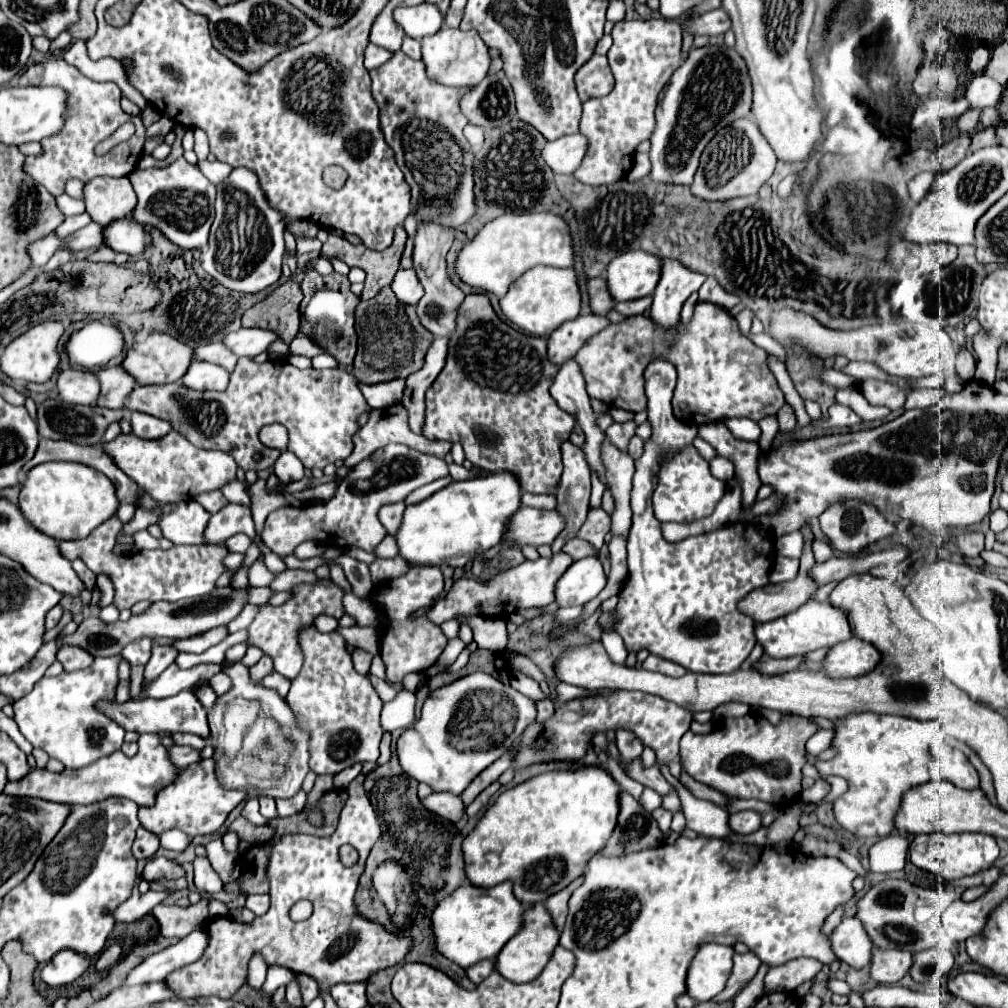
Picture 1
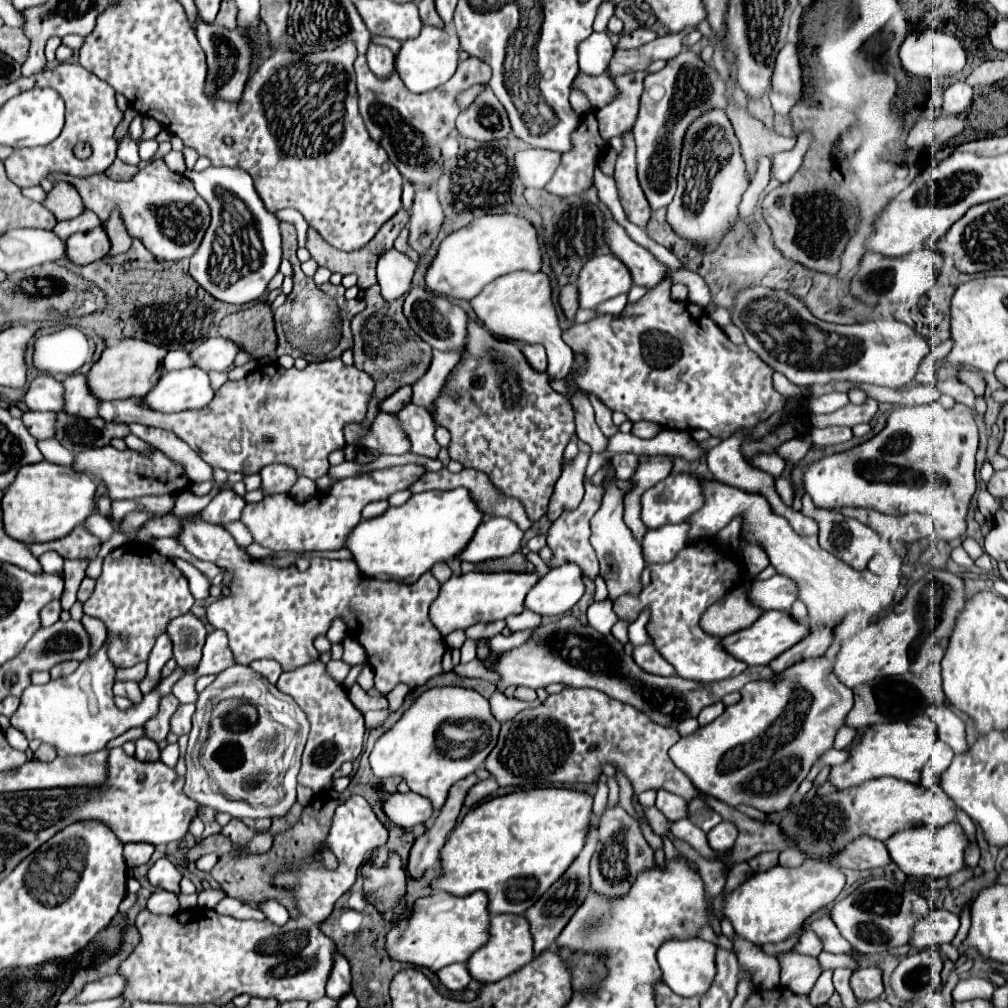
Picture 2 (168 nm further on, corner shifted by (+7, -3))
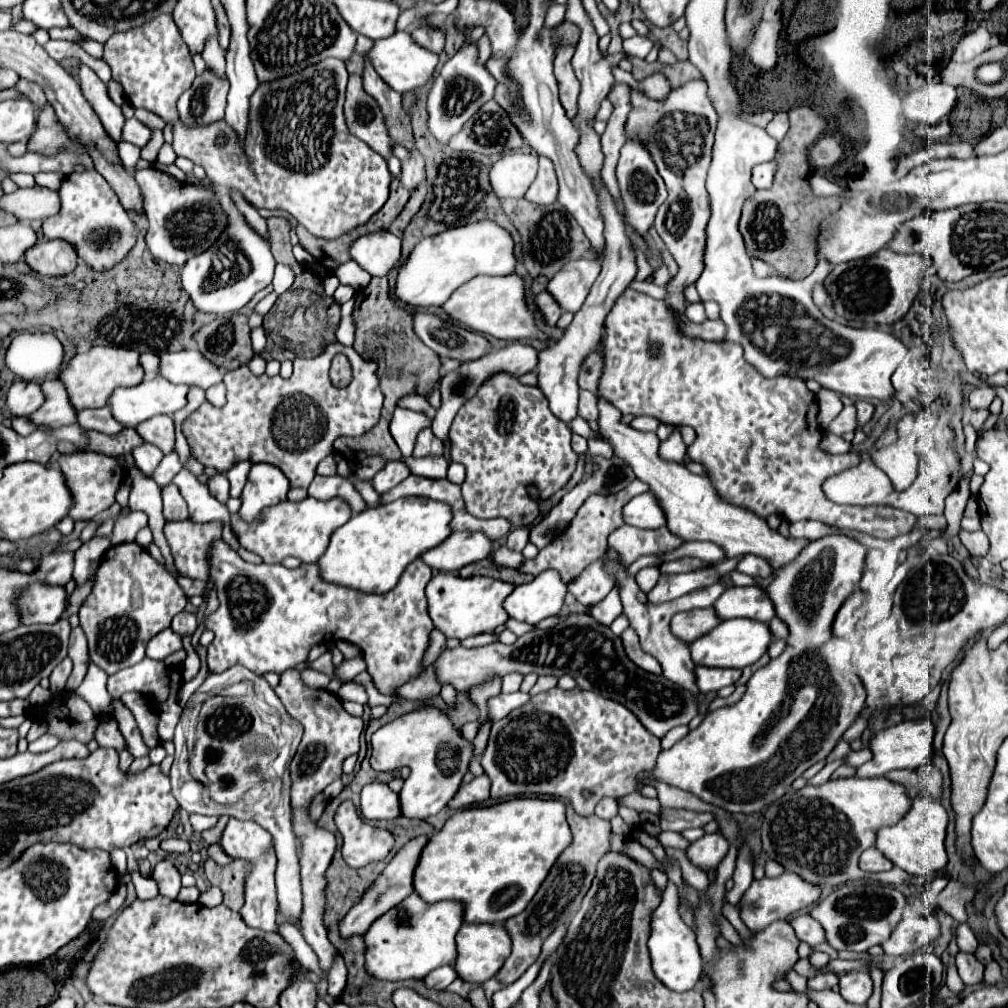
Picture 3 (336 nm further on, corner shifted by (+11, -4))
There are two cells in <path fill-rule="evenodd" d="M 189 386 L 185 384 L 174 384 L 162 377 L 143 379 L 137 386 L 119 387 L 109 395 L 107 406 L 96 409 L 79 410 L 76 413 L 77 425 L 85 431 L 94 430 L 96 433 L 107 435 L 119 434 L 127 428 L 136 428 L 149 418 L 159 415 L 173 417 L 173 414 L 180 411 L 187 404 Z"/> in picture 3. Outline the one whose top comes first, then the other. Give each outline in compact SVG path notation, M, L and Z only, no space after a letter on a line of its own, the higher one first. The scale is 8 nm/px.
M153 377L152 379L143 379L137 386L119 387L109 395L107 407L116 419L122 425L123 429L136 428L142 422L149 418L159 415L173 417L173 414L180 411L187 404L189 386L185 384L174 384L168 379L162 377Z
M107 406L96 409L79 410L76 413L77 425L85 431L94 430L96 433L107 435L119 434L123 430L122 425L112 418Z

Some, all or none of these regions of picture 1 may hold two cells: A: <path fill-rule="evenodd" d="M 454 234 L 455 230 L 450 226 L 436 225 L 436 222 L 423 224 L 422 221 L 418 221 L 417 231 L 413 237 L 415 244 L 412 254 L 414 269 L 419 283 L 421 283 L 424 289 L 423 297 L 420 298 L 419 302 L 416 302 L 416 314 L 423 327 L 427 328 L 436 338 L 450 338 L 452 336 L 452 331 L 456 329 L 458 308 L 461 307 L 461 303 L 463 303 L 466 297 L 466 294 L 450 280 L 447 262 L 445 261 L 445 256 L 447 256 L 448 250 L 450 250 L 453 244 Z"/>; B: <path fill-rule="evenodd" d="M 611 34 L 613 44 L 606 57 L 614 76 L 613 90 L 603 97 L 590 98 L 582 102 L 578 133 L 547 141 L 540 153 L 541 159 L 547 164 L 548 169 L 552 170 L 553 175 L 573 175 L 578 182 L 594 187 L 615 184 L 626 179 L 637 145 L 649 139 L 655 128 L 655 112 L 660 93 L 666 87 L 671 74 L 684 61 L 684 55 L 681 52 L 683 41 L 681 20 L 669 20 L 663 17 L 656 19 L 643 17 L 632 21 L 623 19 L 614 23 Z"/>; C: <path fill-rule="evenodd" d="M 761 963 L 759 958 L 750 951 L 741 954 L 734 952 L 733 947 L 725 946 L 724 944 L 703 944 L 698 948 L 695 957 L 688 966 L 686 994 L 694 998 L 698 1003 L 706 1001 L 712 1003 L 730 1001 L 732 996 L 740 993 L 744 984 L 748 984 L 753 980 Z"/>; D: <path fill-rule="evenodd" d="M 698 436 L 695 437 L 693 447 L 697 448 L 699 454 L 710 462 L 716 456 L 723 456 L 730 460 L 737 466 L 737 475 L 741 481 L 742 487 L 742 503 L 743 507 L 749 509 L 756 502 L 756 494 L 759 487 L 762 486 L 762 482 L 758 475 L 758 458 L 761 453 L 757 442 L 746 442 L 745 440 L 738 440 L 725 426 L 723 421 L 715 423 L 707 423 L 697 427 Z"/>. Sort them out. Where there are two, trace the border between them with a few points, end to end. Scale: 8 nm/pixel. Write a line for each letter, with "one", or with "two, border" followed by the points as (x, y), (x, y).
A: one
B: two, border (578, 133), (586, 139), (586, 151), (573, 174)
C: two, border (734, 952), (731, 972), (724, 988), (709, 1000)
D: two, border (698, 437), (702, 437), (716, 451), (717, 455)

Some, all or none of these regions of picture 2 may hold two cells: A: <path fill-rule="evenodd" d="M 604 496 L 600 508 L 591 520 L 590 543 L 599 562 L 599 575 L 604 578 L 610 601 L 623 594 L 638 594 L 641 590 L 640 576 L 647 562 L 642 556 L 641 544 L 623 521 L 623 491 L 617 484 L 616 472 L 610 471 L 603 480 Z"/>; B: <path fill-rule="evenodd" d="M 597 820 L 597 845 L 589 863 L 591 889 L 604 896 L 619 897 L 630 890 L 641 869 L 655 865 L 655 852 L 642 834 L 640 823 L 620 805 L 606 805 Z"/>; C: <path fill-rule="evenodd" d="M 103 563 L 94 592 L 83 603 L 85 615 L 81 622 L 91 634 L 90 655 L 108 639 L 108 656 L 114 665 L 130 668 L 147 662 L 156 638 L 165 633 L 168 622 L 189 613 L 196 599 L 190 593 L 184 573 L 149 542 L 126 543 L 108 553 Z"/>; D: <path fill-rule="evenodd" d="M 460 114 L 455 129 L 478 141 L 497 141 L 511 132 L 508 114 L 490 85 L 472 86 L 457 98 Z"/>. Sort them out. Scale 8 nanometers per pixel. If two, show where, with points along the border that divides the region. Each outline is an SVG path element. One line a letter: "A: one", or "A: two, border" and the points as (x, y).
A: one
B: one
C: two, border (85, 614), (95, 616), (103, 623), (106, 627), (106, 636), (108, 638)
D: two, border (481, 86), (475, 99), (466, 108), (461, 110)

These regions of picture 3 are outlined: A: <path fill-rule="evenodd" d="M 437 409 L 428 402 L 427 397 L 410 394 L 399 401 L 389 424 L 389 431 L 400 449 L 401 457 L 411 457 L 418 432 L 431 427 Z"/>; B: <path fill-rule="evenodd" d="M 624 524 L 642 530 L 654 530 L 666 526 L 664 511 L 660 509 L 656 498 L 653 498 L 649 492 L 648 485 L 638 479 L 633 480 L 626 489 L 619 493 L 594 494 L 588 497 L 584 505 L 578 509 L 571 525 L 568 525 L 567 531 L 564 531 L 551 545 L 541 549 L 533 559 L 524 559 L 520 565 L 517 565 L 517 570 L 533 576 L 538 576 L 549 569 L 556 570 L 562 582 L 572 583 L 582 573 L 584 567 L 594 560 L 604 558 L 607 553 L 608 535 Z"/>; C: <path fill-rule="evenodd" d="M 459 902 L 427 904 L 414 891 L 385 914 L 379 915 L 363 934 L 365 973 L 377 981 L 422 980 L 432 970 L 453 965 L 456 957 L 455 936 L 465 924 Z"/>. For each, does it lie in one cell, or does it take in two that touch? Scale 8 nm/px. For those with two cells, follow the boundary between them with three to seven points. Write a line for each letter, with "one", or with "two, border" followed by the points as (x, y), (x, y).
A: two, border (399, 407), (403, 406), (419, 411), (430, 421)
B: two, border (648, 491), (634, 495), (621, 508), (620, 516), (624, 523)
C: one

